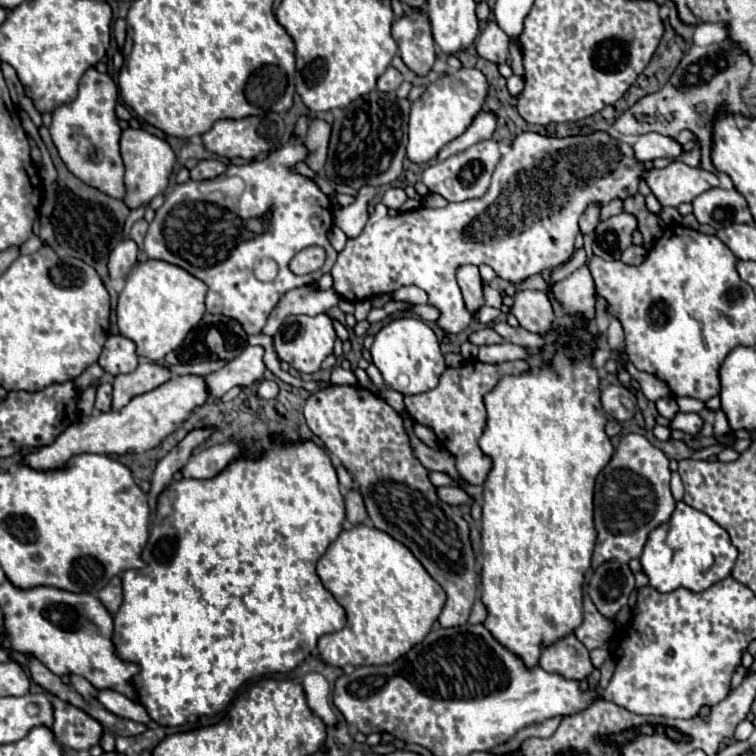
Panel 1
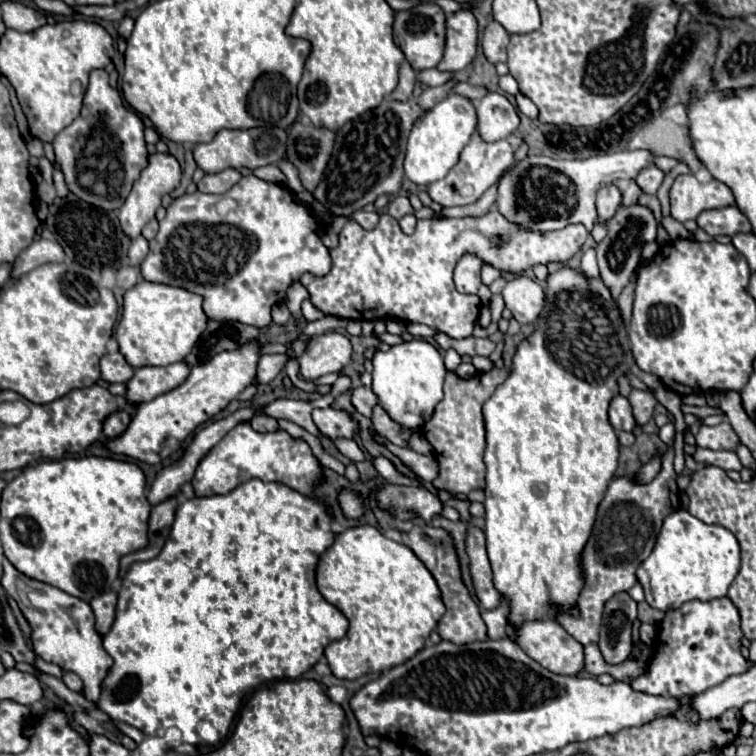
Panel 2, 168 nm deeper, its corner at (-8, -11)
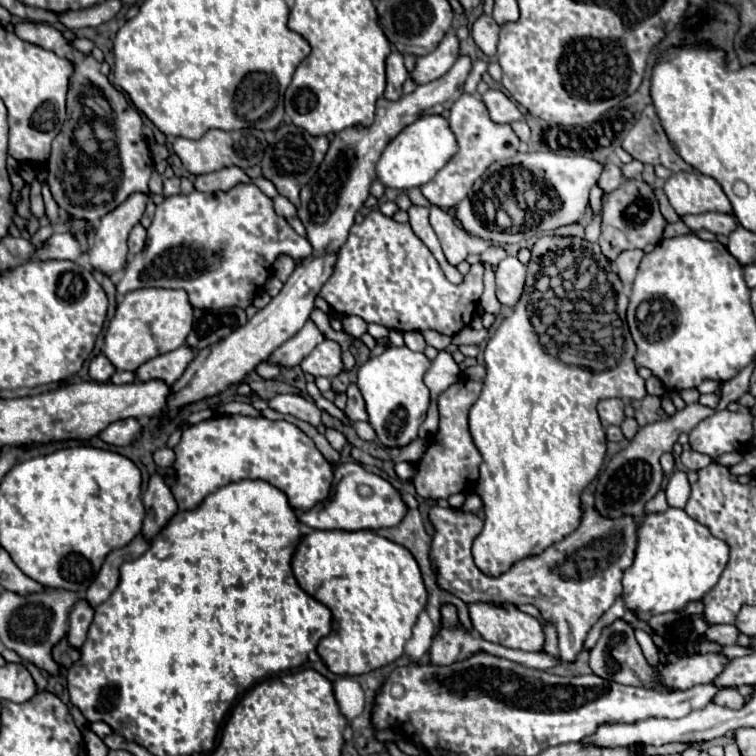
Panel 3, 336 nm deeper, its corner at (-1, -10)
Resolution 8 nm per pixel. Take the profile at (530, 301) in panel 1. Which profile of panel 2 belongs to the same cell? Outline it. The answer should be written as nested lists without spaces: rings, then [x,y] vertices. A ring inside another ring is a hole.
[[[516,275],[502,289],[504,305],[512,311],[518,323],[534,323],[544,305],[544,289],[538,281]]]

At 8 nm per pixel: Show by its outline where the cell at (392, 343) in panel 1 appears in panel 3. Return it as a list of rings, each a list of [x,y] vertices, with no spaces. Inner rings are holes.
[[[407,346],[389,348],[381,356],[367,360],[357,372],[357,386],[365,398],[369,424],[375,428],[385,446],[405,446],[417,438],[429,408],[429,388],[423,382],[431,362],[423,352],[413,352]]]

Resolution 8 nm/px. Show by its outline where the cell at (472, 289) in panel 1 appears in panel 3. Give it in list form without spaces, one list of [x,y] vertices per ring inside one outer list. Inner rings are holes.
[[[431,206],[429,224],[433,226],[435,234],[439,236],[443,254],[451,266],[459,266],[473,252],[484,252],[494,246],[493,242],[465,234],[461,228],[457,228],[453,224],[451,216],[437,206]]]

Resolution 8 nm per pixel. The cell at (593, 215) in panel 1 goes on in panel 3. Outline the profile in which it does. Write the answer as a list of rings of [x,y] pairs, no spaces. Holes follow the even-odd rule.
[[[605,162],[605,168],[603,168],[603,174],[599,178],[599,188],[603,190],[603,194],[611,194],[615,192],[623,182],[623,176],[621,176],[621,168],[613,162]]]

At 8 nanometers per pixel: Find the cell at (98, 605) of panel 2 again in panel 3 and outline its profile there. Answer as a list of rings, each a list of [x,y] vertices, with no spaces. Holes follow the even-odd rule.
[[[81,598],[73,604],[71,612],[69,612],[69,630],[67,630],[67,638],[73,646],[83,646],[83,642],[87,640],[87,632],[89,632],[89,626],[93,622],[93,606]]]

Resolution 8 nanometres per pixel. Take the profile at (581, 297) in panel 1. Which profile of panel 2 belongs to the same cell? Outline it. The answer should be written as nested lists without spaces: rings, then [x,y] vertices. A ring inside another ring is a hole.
[[[590,247],[584,251],[582,255],[582,265],[580,265],[580,271],[586,273],[588,277],[598,277],[598,265],[596,265],[596,249]]]

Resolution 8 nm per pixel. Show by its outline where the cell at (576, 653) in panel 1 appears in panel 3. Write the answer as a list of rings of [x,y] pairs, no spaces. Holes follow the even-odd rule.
[[[479,602],[479,604],[469,606],[469,614],[471,614],[473,628],[489,642],[495,642],[495,644],[501,644],[507,648],[517,648],[523,652],[543,652],[543,648],[545,648],[543,624],[537,618],[517,610],[513,604],[483,604],[483,602]]]

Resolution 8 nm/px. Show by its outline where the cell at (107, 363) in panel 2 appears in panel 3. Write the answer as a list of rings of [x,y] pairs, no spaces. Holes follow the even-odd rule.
[[[97,354],[91,360],[91,364],[89,364],[89,376],[95,382],[109,382],[113,374],[115,374],[115,366],[109,362],[109,358],[105,354]]]

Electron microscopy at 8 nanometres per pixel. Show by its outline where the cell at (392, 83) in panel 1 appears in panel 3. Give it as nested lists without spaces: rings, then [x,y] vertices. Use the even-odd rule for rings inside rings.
[[[391,52],[387,58],[387,88],[385,88],[385,96],[389,100],[401,98],[401,88],[403,88],[403,82],[407,80],[407,76],[409,76],[409,72],[405,70],[403,54]]]

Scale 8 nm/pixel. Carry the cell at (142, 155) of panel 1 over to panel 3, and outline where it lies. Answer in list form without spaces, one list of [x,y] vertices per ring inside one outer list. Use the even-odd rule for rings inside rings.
[[[133,192],[123,204],[101,218],[95,230],[95,244],[91,248],[91,264],[105,274],[113,274],[127,258],[129,230],[139,224],[149,196],[145,192]]]

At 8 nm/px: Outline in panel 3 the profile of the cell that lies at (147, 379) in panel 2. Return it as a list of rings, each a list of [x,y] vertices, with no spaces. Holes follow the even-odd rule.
[[[181,346],[173,352],[161,354],[157,358],[151,358],[149,362],[141,364],[135,370],[135,380],[137,382],[151,382],[151,380],[161,380],[167,386],[171,386],[175,380],[181,378],[189,362],[193,360],[193,350],[187,350],[187,346]]]

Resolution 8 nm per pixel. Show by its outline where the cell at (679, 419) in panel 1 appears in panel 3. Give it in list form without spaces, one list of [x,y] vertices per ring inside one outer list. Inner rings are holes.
[[[715,412],[691,430],[689,444],[695,452],[719,458],[725,452],[745,450],[753,434],[751,414],[741,412]]]

